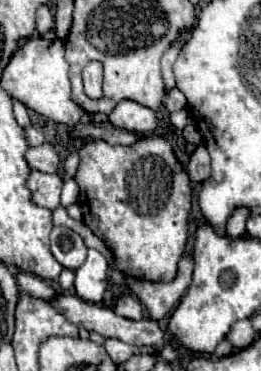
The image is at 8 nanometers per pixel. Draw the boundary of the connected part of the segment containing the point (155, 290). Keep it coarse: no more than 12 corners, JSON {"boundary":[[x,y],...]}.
{"boundary":[[184,255],[176,279],[160,283],[124,277],[146,305],[160,321],[186,293],[194,269]]}

